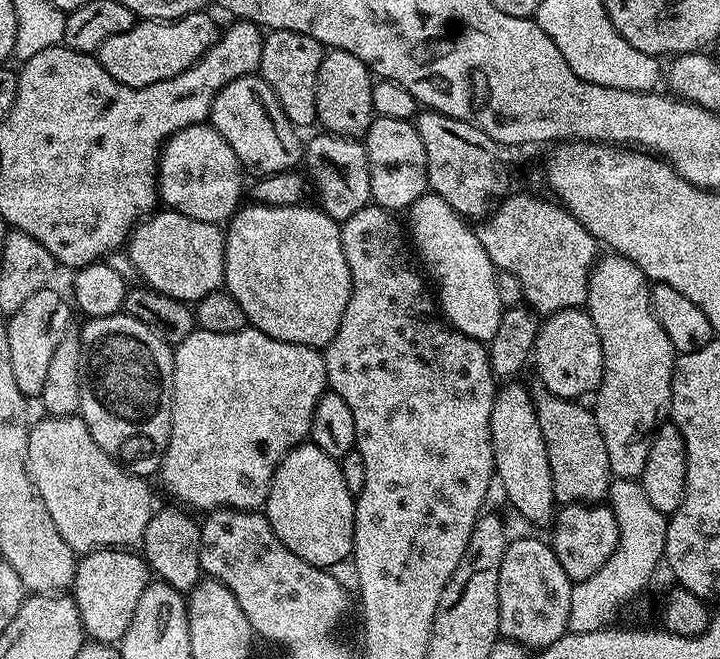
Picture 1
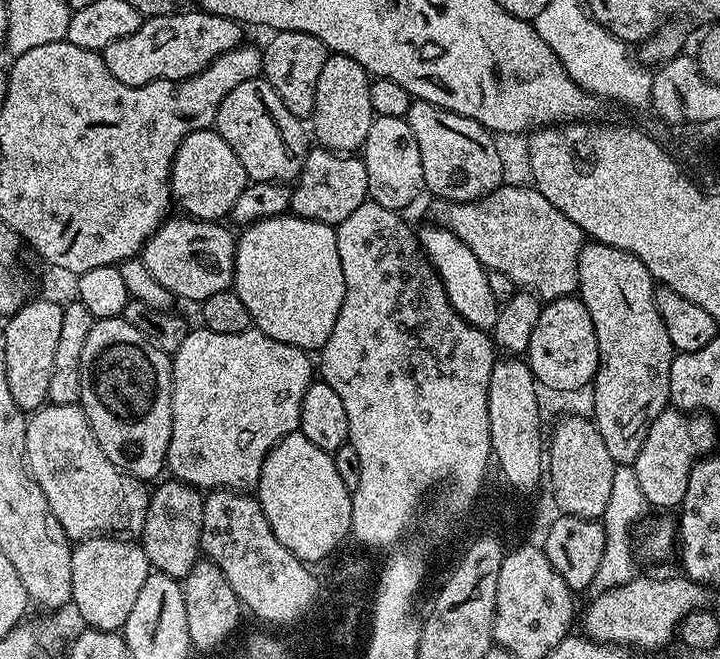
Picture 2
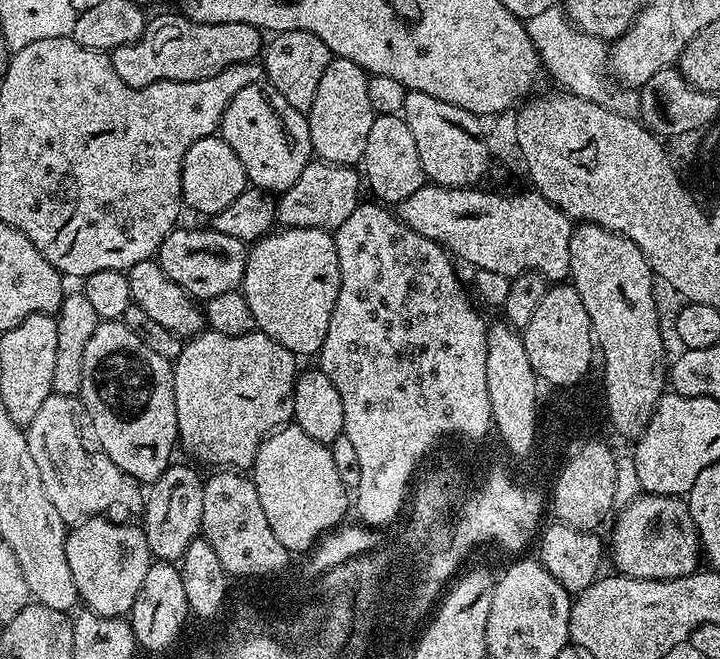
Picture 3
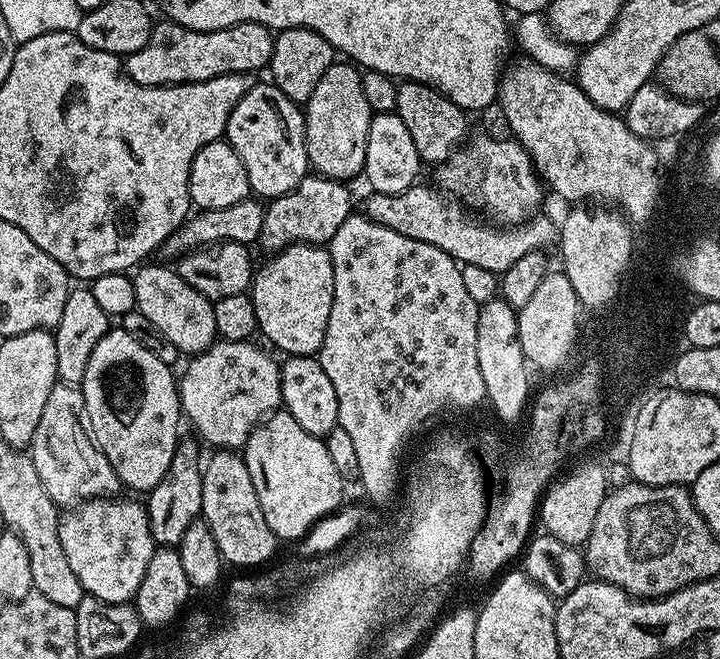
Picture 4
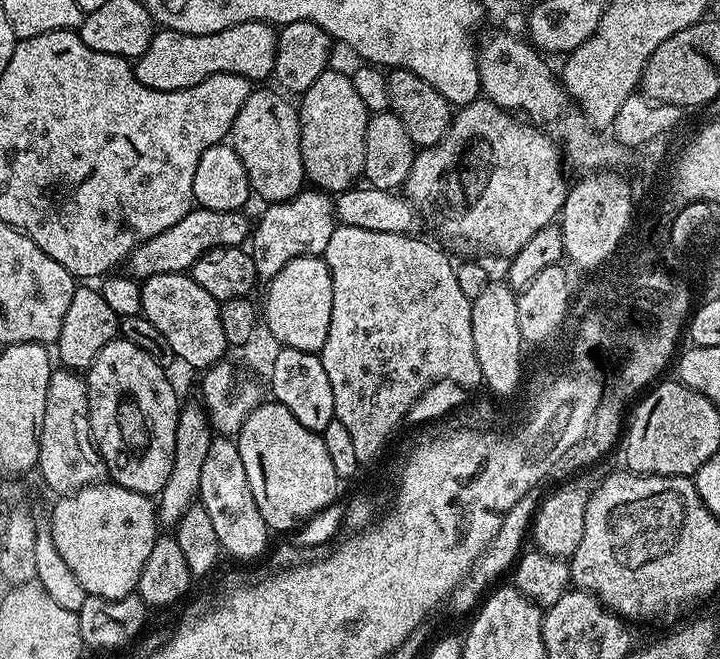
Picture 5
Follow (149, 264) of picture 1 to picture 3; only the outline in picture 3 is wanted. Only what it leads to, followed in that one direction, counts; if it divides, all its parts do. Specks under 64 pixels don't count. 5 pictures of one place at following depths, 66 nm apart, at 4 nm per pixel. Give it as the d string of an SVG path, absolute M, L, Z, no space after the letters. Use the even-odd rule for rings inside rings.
M177 226L162 242L158 253L158 263L160 269L166 274L166 278L170 278L170 282L176 282L178 286L182 286L182 290L186 290L197 301L206 302L210 298L214 298L214 294L234 292L243 285L248 250L249 245L245 241L230 238L230 234L222 234L211 226L192 229Z

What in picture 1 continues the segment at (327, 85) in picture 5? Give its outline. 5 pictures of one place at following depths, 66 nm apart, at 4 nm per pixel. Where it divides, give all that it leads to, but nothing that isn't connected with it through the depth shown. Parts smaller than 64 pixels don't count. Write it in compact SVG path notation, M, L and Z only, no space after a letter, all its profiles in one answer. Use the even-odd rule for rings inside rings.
M337 48L325 51L322 66L318 66L318 110L316 118L319 127L335 136L363 137L372 125L372 85L374 77L368 68L354 54Z

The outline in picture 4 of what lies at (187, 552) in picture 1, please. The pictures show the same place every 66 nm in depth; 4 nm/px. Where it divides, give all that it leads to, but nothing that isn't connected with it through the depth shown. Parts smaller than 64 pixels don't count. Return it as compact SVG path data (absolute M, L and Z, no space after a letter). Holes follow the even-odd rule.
M188 438L181 439L174 450L174 458L170 458L170 466L167 468L166 474L162 474L162 482L158 482L158 486L154 486L146 496L150 534L153 541L160 546L179 545L182 534L186 534L186 530L190 527L190 522L201 519L201 445L195 439L192 440L188 440Z

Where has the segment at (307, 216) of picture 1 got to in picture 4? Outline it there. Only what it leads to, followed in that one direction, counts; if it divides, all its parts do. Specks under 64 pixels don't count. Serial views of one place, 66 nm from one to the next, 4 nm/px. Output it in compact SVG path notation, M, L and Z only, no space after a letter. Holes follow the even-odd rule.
M291 244L281 252L269 255L267 259L261 268L259 265L255 269L250 289L259 335L264 335L273 349L281 348L285 357L316 356L326 338L326 322L330 322L330 306L334 302L334 266L327 247Z

